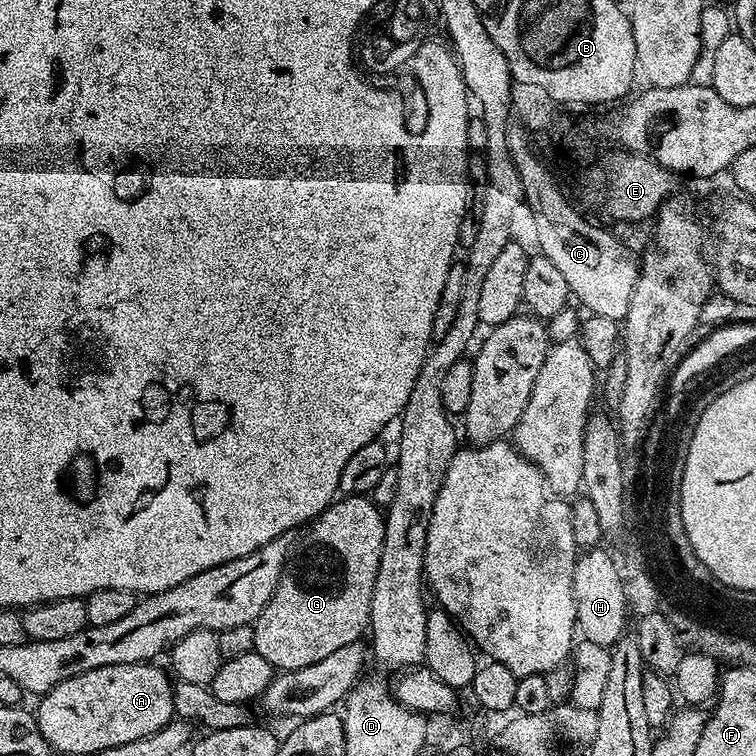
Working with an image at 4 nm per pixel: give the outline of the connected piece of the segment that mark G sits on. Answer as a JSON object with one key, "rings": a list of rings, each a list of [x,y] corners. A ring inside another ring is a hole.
{"rings":[[[344,496],[329,504],[307,525],[308,533],[301,544],[299,541],[298,555],[285,567],[270,602],[254,625],[254,651],[262,654],[273,669],[289,672],[302,666],[314,666],[314,662],[322,662],[322,658],[334,654],[341,646],[360,640],[363,632],[365,635],[374,578],[378,578],[378,562],[382,558],[384,518],[385,513],[368,496]]]}

